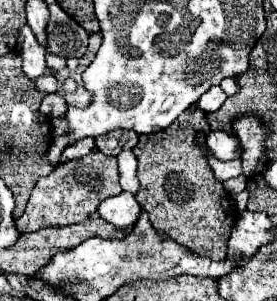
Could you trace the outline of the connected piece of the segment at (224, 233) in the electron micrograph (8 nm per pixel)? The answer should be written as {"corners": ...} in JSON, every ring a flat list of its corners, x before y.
{"corners":[[199,108,195,112,185,110,159,134,149,134,147,138,139,136,139,144,133,152,139,160,137,172,141,188,135,198,149,214,149,222,159,236,175,240,193,254,223,260,231,228,237,220,237,210,229,200,229,192,215,180,201,146,197,146,197,132,209,132,205,114]]}

